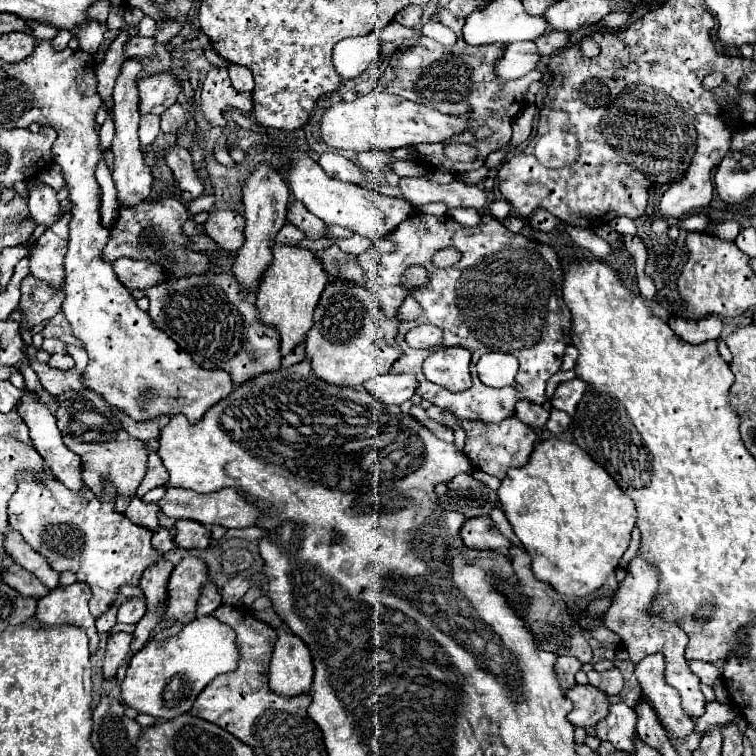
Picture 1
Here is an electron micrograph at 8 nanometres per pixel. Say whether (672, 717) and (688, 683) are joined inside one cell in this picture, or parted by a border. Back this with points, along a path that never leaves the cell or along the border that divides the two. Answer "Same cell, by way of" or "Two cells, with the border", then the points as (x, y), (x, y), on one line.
Two cells, with the border (662, 654), (662, 657), (665, 659), (665, 678), (667, 684), (677, 689), (678, 693), (681, 693), (682, 709), (685, 710), (686, 717), (690, 718)

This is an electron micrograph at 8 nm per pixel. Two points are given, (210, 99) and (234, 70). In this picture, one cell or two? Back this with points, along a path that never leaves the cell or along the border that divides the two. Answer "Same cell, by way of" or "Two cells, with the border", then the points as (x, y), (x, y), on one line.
Two cells, with the border (228, 69), (228, 75), (231, 81), (231, 86), (233, 86), (233, 88), (235, 88), (237, 92), (252, 93)

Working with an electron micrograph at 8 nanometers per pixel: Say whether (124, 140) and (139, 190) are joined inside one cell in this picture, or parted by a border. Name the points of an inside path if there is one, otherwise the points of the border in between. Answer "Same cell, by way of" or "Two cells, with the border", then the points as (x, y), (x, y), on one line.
Same cell, by way of (136, 180)

